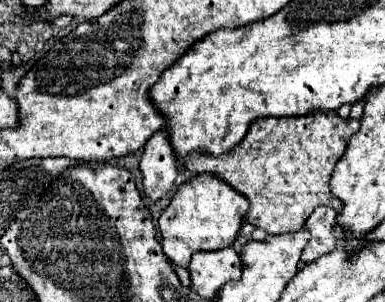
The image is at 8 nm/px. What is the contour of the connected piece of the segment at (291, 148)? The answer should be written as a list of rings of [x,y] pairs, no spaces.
[[[313,112],[303,120],[263,118],[255,120],[247,136],[227,154],[203,156],[193,152],[185,168],[197,174],[211,172],[245,194],[251,210],[245,220],[269,234],[289,234],[303,228],[305,220],[317,206],[343,210],[343,202],[329,190],[329,180],[337,160],[343,156],[349,138],[359,130],[359,120],[341,118],[337,112]]]

